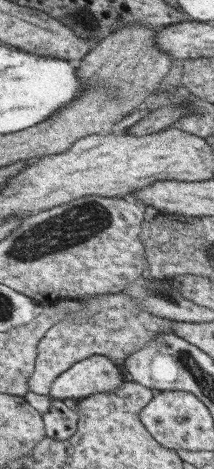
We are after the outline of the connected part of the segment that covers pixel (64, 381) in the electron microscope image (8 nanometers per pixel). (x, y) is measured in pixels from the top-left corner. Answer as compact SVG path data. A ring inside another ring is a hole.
M91 356L75 362L63 372L51 386L51 398L83 400L93 394L113 394L121 390L125 378L121 376L119 364L107 356Z

